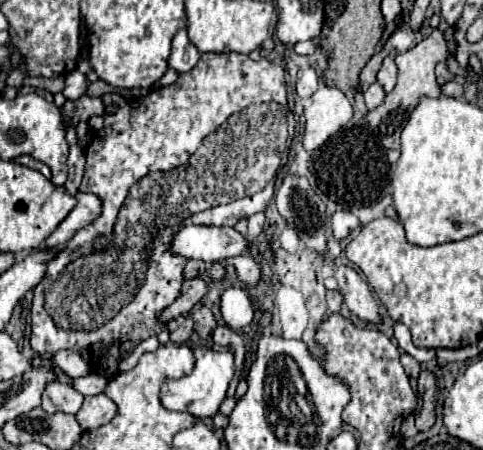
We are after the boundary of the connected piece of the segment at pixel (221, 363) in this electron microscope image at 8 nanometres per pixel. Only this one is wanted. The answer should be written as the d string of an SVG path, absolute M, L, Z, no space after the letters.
M195 347L195 369L193 373L185 375L183 379L169 381L161 389L161 403L167 409L173 411L187 411L195 417L213 417L219 411L221 401L227 395L227 387L235 375L235 365L233 365L233 355L229 351L213 351L205 347Z

